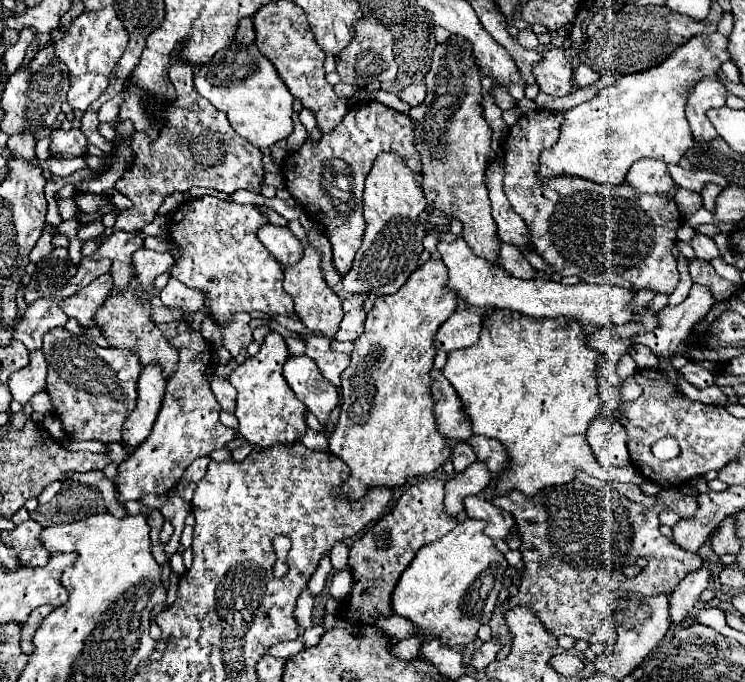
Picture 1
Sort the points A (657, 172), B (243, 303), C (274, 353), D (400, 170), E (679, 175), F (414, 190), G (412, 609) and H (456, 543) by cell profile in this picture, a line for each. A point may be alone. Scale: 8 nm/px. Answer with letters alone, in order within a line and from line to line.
A
B
C
D F
E
G H

